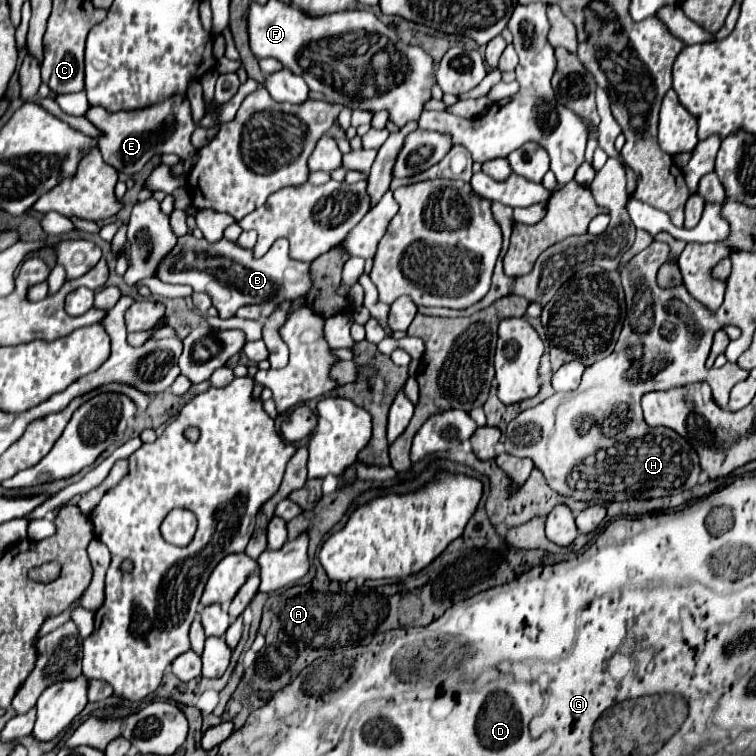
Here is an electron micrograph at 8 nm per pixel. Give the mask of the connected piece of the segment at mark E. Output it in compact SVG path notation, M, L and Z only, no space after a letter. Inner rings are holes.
M175 93L155 105L135 111L111 113L103 107L91 107L87 119L105 131L105 135L99 137L101 155L105 163L117 167L119 173L135 175L153 155L175 153L181 159L195 155L195 147L189 143L189 137L195 131L195 123L191 115L191 103L185 93Z

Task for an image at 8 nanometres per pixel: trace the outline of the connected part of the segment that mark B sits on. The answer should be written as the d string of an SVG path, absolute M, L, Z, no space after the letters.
M185 235L177 241L175 251L159 267L159 279L165 283L189 285L193 291L207 293L219 311L221 319L229 319L243 305L273 303L281 305L285 299L295 301L309 295L313 289L311 263L289 259L287 239L277 239L273 247L261 259L253 257L253 251L241 249L237 243L221 239L219 243L209 243L207 239L195 239Z

